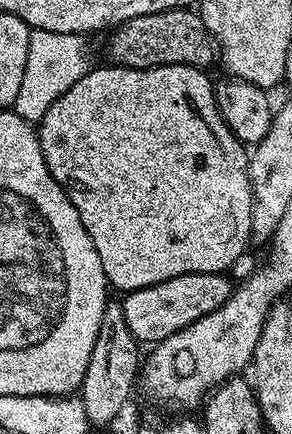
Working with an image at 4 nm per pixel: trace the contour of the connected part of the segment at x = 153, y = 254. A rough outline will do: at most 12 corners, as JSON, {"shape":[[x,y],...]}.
{"shape":[[96,65],[37,123],[108,287],[221,274],[250,172],[197,66]]}

